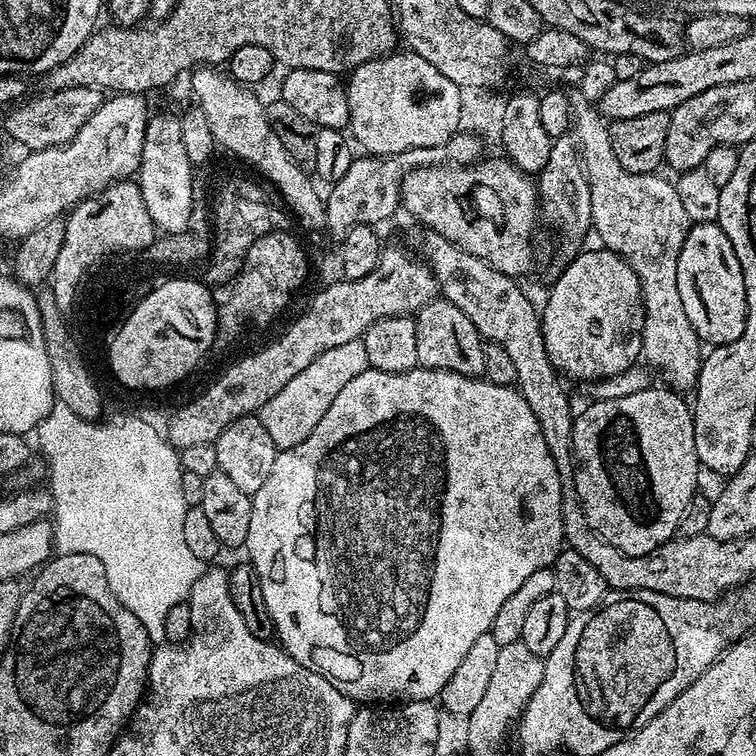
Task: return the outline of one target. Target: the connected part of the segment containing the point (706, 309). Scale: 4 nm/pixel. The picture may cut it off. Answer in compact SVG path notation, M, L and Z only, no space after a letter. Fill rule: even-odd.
M693 223L684 233L682 250L678 254L678 295L697 336L705 345L715 346L742 338L748 307L746 282L734 246L730 246L730 238L726 238L719 223L711 223Z

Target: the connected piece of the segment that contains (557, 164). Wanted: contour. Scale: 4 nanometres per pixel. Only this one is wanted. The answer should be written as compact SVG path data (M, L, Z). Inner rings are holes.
M571 135L553 140L550 158L538 174L538 212L560 235L560 252L565 261L573 260L585 247L584 235L592 228L590 210L590 186L586 182L579 151Z

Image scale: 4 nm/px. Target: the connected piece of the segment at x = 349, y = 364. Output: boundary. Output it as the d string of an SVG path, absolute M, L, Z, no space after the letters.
M363 339L354 342L342 342L342 346L334 346L334 350L326 350L326 354L318 354L302 374L290 378L270 402L261 406L258 413L262 426L266 426L270 438L274 438L274 446L278 450L293 448L298 446L298 442L305 440L322 422L322 414L330 410L330 402L338 398L338 390L346 386L353 378L358 378L358 374L367 372L369 369L366 358L366 346Z

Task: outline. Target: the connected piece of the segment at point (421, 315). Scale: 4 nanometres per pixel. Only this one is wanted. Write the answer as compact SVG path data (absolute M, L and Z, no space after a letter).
M443 298L431 300L414 317L418 330L418 365L422 368L441 368L463 376L483 377L485 341L478 334L474 322Z

